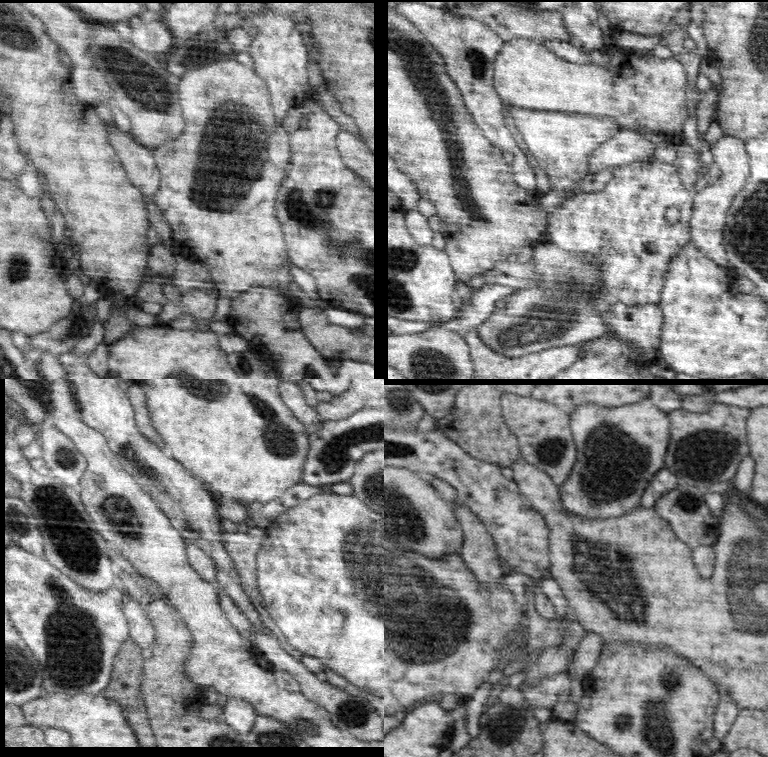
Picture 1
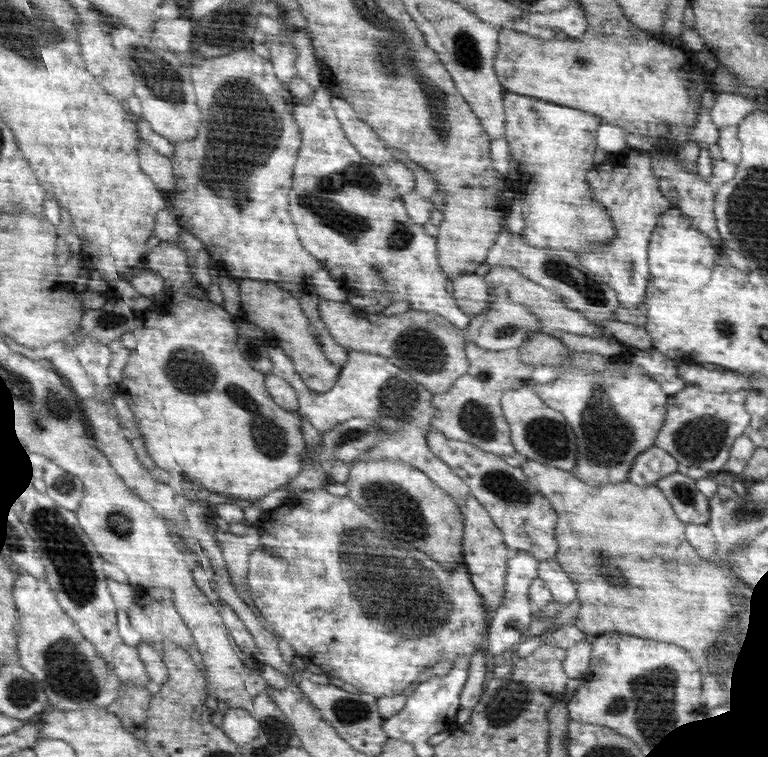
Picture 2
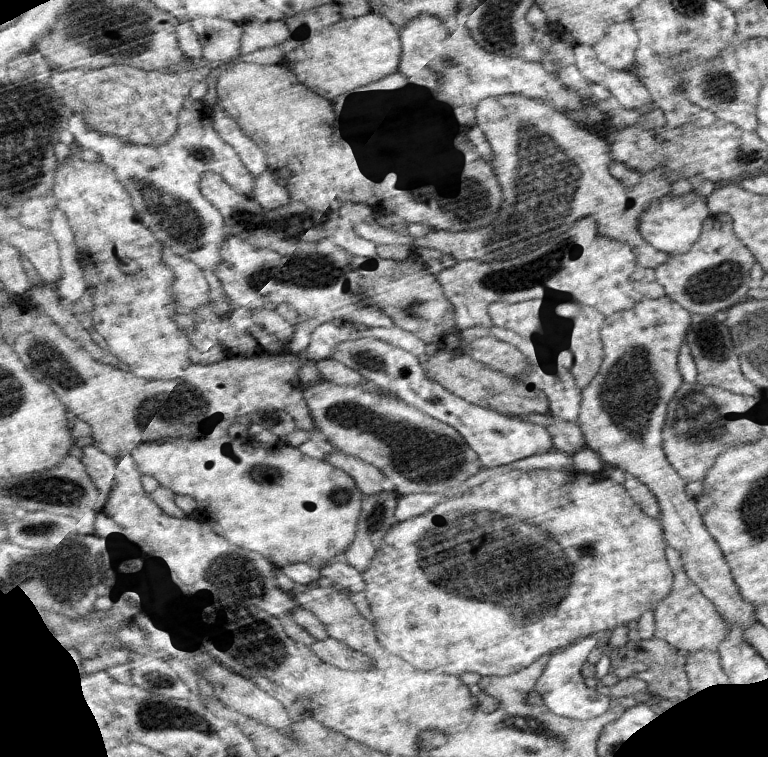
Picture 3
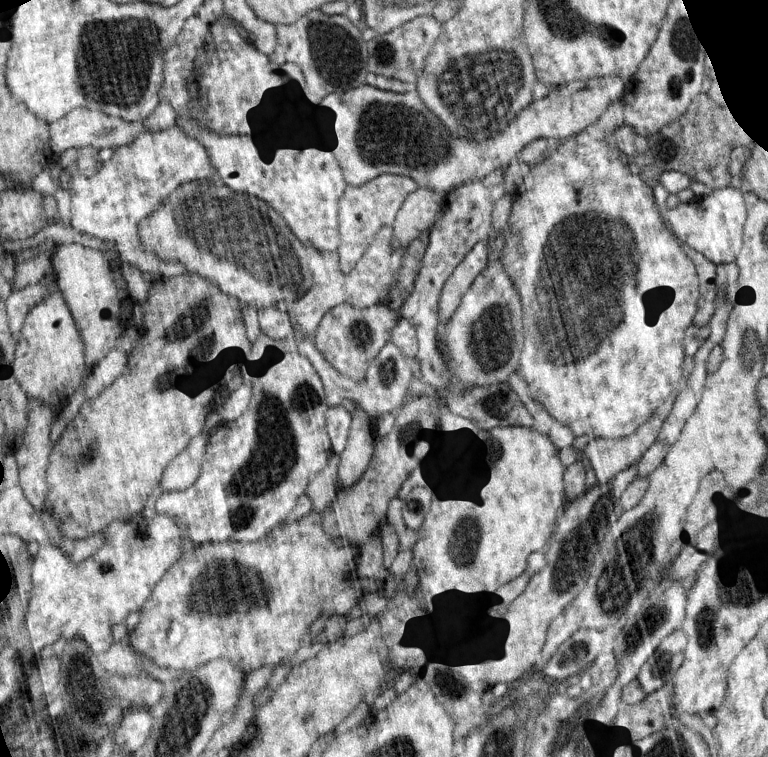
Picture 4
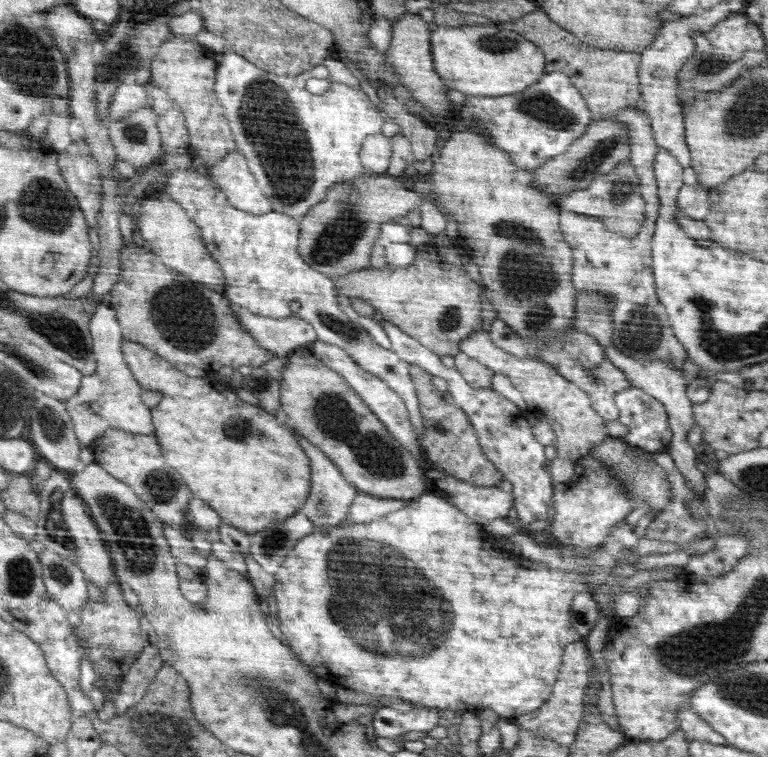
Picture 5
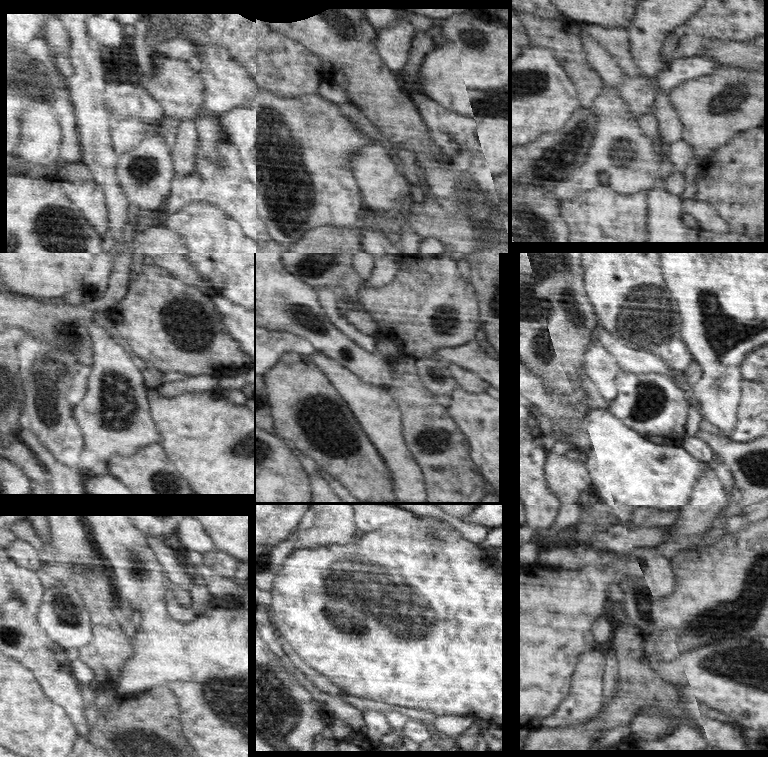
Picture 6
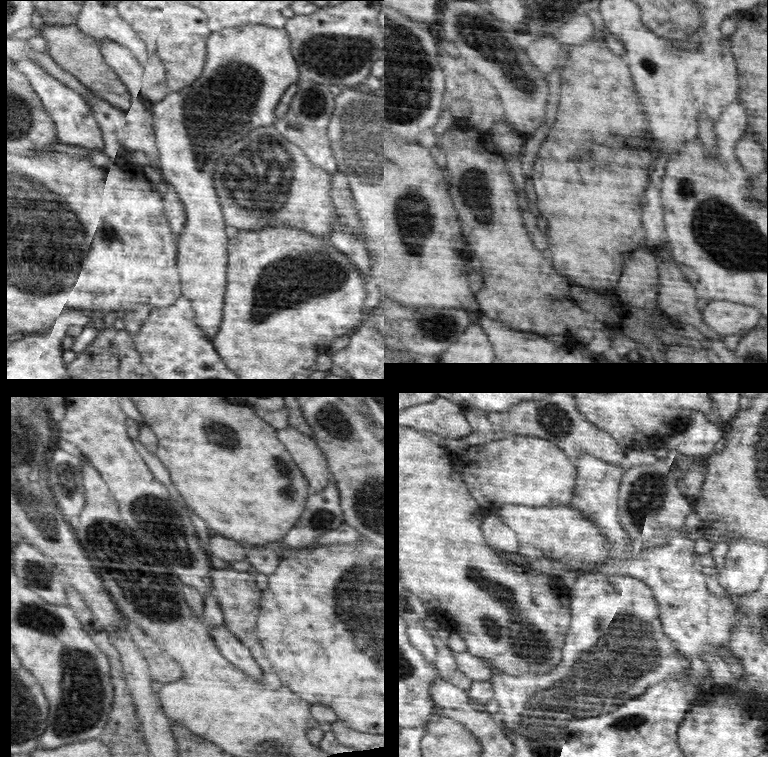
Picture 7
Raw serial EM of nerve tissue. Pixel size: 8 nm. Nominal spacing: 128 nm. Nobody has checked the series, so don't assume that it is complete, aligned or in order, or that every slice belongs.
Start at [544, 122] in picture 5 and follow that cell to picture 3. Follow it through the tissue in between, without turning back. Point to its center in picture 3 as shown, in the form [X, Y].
[470, 74]

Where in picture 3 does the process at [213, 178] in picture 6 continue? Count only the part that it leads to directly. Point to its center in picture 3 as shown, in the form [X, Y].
[191, 289]

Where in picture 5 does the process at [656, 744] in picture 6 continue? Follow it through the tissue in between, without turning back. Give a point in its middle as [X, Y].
[674, 753]

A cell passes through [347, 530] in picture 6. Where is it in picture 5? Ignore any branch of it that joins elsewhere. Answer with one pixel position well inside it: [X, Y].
[328, 505]

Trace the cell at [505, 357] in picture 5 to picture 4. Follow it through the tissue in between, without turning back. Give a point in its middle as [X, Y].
[363, 208]

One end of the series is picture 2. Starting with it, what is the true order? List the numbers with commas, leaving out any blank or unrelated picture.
2, 1, 4, 7, 3, 5, 6

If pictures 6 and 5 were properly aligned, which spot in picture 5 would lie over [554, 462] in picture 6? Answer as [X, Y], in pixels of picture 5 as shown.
[541, 447]

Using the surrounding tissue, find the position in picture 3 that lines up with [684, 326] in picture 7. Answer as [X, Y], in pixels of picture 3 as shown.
[299, 364]

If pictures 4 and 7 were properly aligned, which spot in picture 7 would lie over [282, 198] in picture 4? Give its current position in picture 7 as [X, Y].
[607, 729]

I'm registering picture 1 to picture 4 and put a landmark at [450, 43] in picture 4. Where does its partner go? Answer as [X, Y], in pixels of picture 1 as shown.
[675, 563]

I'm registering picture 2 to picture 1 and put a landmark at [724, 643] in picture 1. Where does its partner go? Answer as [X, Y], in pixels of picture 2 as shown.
[720, 626]

